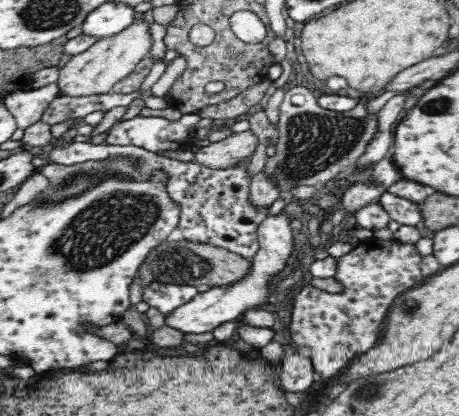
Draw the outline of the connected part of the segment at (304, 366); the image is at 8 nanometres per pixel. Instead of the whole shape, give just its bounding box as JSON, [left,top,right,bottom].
[279,354,314,392]

